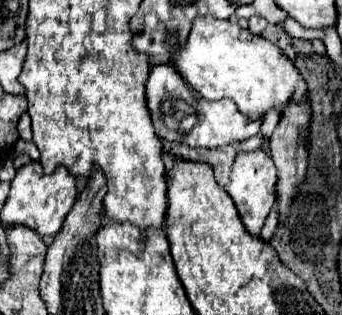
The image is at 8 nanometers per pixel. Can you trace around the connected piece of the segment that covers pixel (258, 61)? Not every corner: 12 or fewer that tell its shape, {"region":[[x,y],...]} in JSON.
{"region":[[196,16],[172,66],[250,120],[306,98],[278,46]]}

